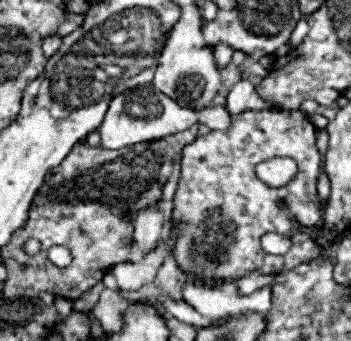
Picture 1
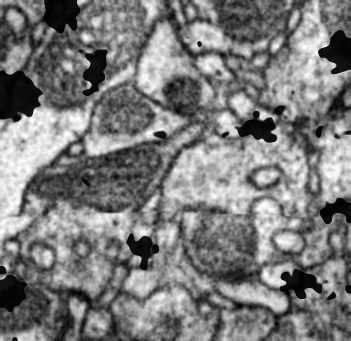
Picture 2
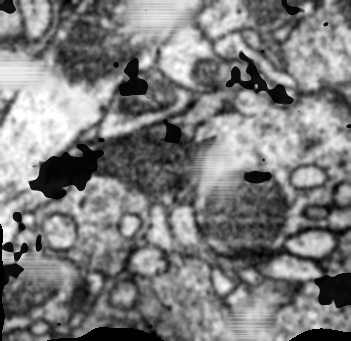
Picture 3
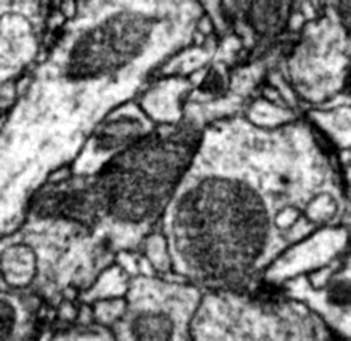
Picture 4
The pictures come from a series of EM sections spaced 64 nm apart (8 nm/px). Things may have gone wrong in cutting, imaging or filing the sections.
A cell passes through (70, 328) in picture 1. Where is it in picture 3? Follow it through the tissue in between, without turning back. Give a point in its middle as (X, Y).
(124, 297)

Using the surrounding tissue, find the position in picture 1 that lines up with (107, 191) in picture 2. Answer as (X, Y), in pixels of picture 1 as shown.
(117, 191)

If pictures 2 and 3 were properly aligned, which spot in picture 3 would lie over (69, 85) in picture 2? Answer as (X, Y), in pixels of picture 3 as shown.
(91, 68)

